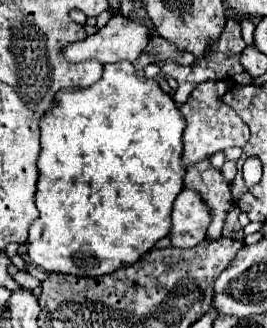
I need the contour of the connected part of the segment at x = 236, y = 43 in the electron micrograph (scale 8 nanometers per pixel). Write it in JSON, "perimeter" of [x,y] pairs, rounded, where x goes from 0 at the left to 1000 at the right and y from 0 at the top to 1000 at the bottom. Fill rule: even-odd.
{"perimeter":[[[858,61],[850,79],[843,79],[843,91],[835,91],[835,104],[828,104],[828,116],[813,122],[813,140],[798,140],[798,152],[783,152],[783,165],[768,171],[768,183],[730,183],[730,195],[723,195],[723,201],[700,201],[700,207],[678,201],[678,195],[663,195],[663,189],[588,189],[588,201],[596,201],[625,232],[640,232],[640,238],[663,244],[670,268],[663,268],[663,280],[648,287],[648,305],[655,305],[663,317],[685,317],[738,256],[775,250],[775,244],[858,244],[858,238],[873,238],[880,226],[903,226],[903,220],[910,220],[910,201],[903,201],[903,189],[895,189],[895,159],[903,159],[910,146],[918,146],[918,128],[910,128],[910,116],[903,116],[903,79],[895,79],[895,67]]]}

